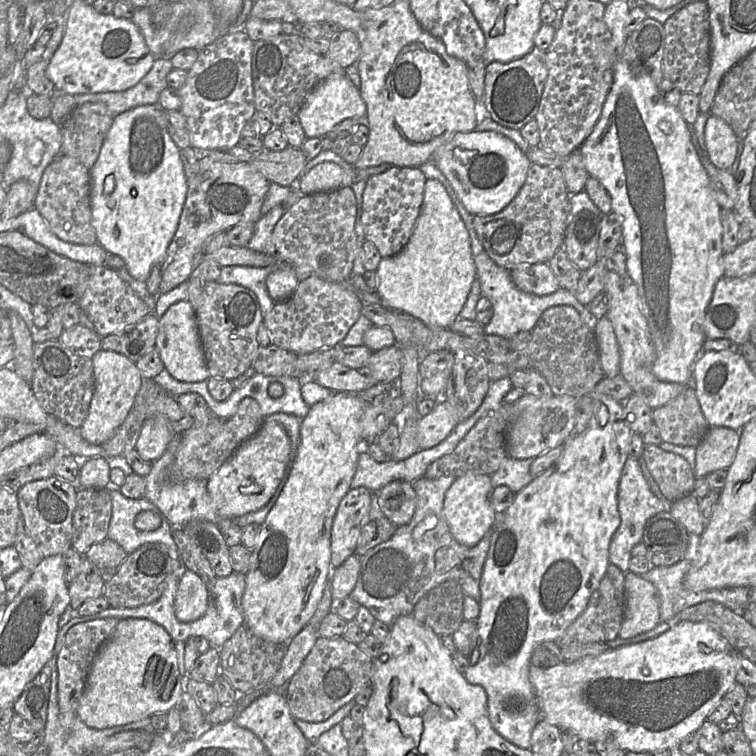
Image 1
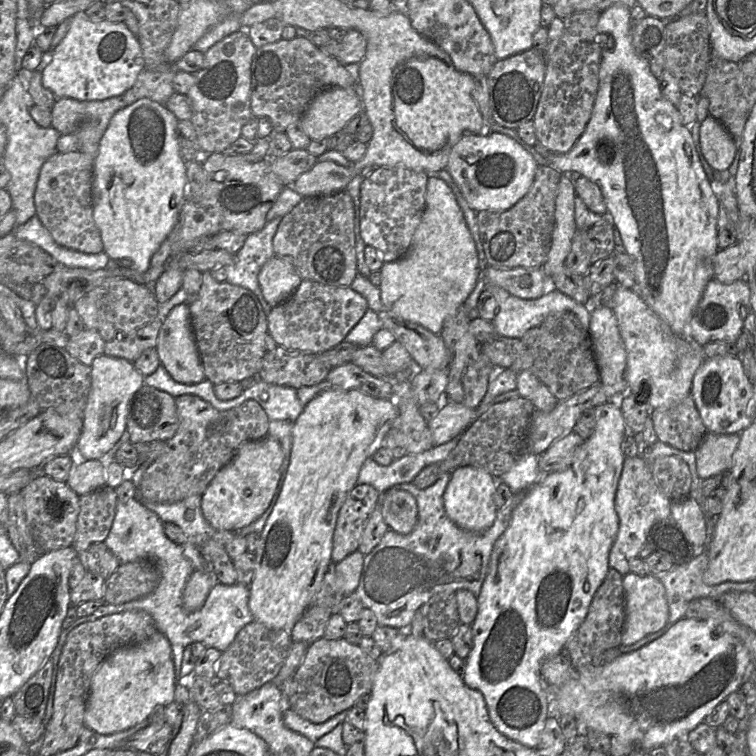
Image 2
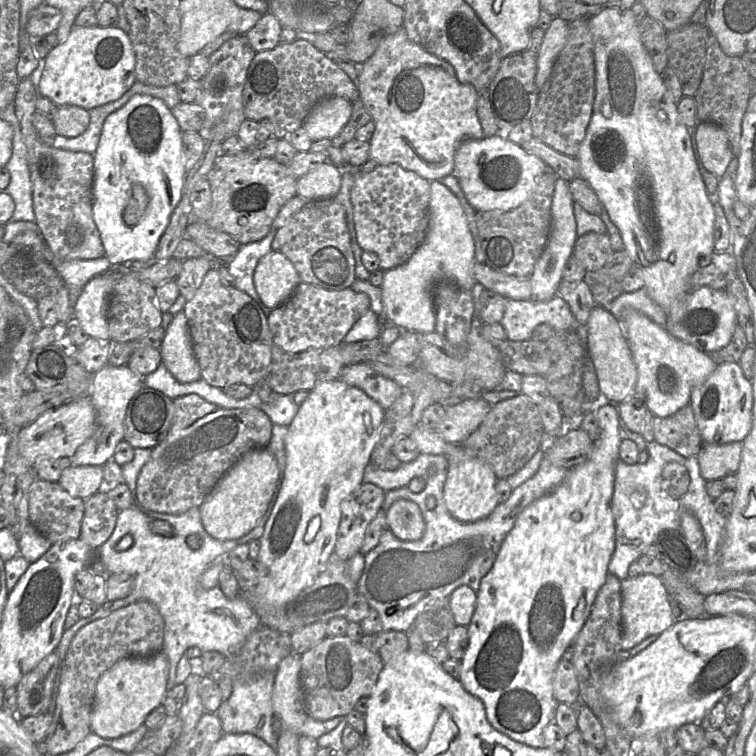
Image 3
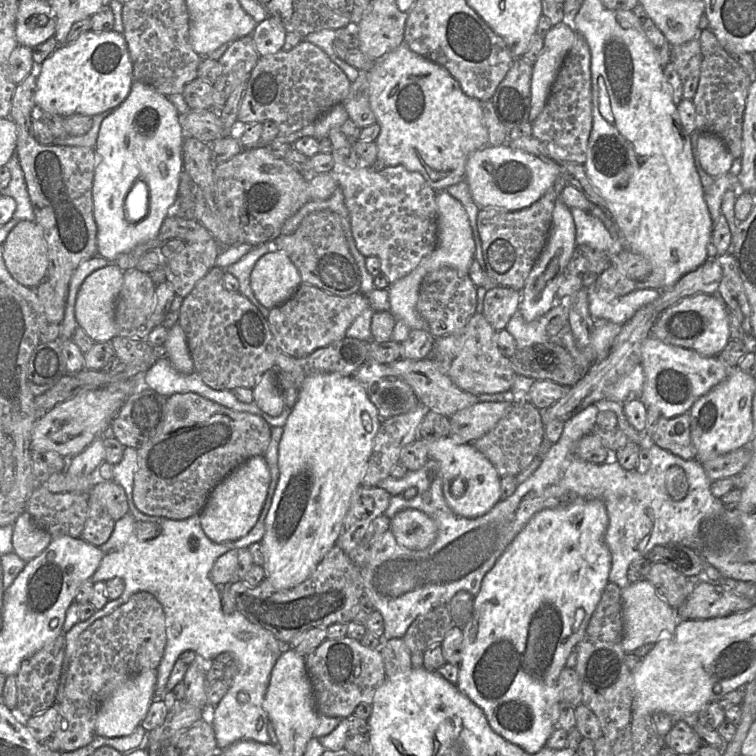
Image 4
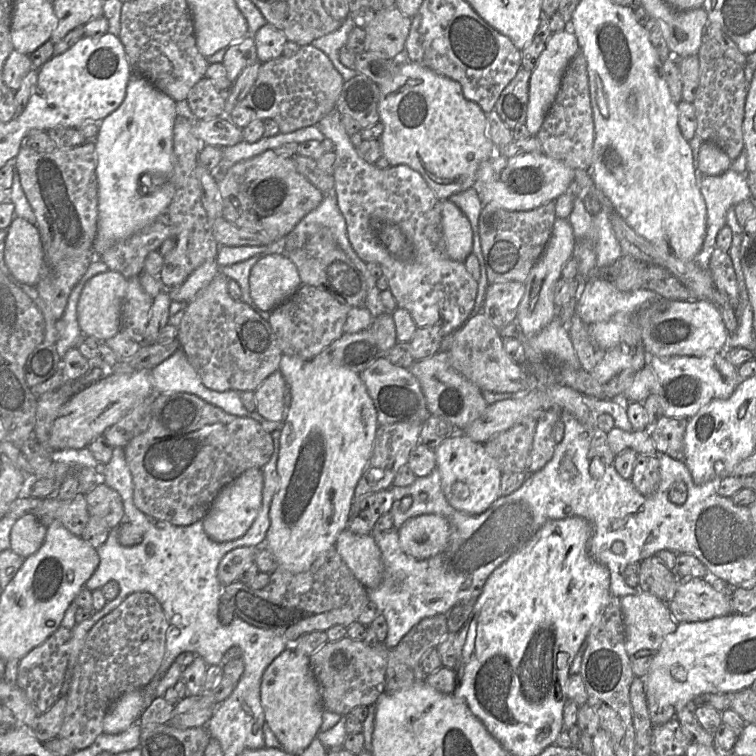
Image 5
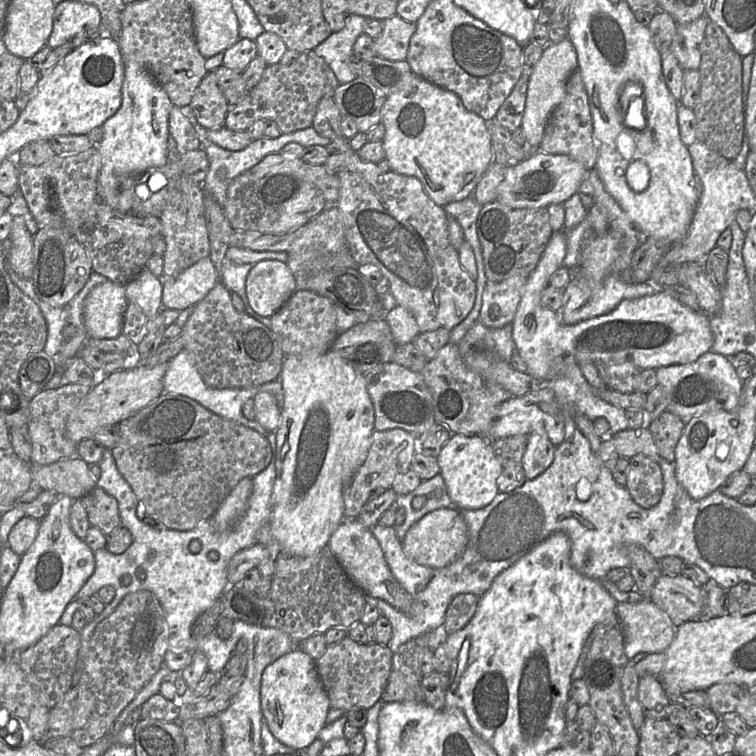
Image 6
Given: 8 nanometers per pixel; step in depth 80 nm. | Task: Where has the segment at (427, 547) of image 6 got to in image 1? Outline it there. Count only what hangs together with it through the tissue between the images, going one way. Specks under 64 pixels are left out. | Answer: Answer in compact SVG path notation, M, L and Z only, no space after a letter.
M394 480L378 491L379 505L386 517L397 527L412 519L417 495L410 482Z

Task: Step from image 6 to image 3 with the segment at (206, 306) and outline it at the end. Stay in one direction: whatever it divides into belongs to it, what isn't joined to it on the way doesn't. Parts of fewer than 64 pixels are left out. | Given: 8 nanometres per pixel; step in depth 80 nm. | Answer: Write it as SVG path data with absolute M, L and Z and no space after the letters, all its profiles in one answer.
M215 266L206 273L201 286L194 297L186 302L183 311L203 380L221 389L233 384L255 387L261 383L272 364L271 349L274 343L267 316L253 298L235 287L224 287L220 282L219 267Z

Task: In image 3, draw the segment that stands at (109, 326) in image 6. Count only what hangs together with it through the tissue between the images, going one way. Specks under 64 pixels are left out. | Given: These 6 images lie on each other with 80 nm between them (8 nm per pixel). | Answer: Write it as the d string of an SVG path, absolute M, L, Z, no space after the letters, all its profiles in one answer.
M107 273L93 277L75 304L73 315L92 338L110 341L106 311L115 282L115 278Z

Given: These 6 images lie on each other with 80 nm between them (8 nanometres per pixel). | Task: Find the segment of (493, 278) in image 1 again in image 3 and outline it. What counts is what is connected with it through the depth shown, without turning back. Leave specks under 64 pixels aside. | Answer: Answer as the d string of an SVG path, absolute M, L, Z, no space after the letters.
M554 295L546 301L507 298L500 324L509 340L530 340L535 327L542 323L551 325L555 331L571 330L576 332L587 347L586 326L575 319L569 305L561 296Z

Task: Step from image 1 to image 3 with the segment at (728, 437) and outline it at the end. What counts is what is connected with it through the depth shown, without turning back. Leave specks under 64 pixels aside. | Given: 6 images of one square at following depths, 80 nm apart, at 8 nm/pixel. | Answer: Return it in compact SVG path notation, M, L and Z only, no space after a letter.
M742 442L727 444L702 444L697 455L700 472L706 481L723 479L728 474L736 474L742 456Z

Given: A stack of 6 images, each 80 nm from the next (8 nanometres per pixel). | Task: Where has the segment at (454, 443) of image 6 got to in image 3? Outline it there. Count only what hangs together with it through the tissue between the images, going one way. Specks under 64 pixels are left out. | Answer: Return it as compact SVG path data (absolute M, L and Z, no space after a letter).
M420 423L410 438L416 443L420 454L442 455L449 463L444 485L444 500L449 513L461 522L472 523L488 517L499 504L496 477L492 468L484 461L470 455L461 444L446 442L437 431L429 431Z

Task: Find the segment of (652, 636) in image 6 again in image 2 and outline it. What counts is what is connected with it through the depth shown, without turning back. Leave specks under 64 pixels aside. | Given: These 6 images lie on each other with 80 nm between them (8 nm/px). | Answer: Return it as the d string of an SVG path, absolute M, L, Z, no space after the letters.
M628 572L623 577L625 622L621 636L623 646L632 645L661 630L668 623L666 592L658 577L638 576Z

